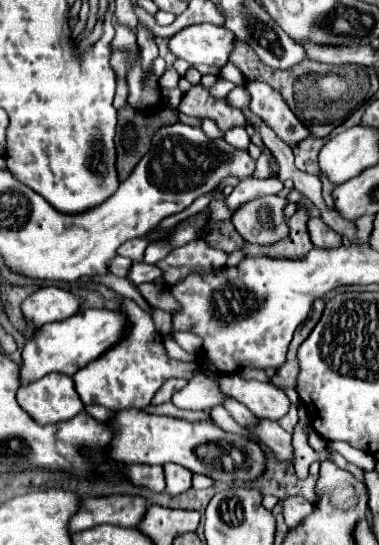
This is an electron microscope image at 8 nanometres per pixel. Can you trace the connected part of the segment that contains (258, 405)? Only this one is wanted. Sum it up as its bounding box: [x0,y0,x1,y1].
[220,374,290,420]

